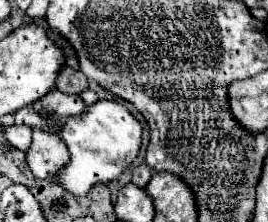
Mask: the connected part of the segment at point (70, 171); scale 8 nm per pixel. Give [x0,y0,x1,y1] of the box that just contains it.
[52,101,142,195]

